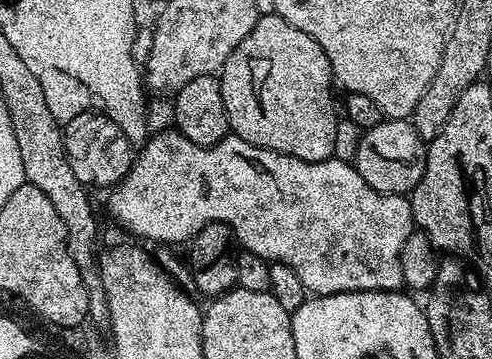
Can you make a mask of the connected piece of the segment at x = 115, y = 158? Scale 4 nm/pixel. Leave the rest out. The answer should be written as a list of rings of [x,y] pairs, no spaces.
[[[87,111],[64,123],[62,131],[66,159],[77,180],[89,188],[93,185],[109,188],[122,181],[133,161],[133,144],[113,120],[99,111]]]

